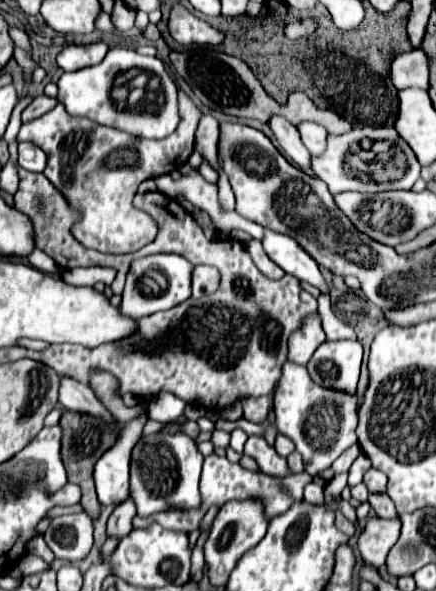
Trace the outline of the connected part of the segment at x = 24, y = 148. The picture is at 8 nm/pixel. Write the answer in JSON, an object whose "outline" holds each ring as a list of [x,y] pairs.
{"outline":[[[24,141],[18,145],[18,163],[26,171],[44,171],[46,155],[40,147],[34,147],[32,143]]]}

